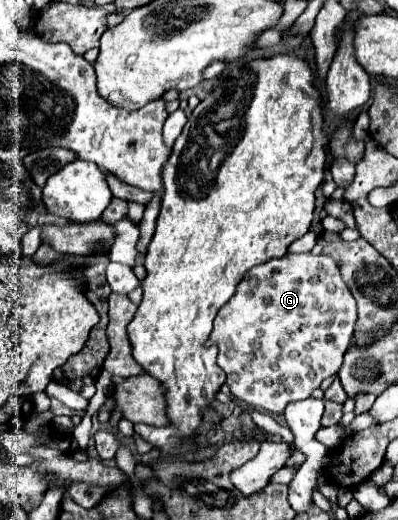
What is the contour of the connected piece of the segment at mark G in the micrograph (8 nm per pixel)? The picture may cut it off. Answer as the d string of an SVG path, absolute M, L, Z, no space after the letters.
M300 253L266 261L248 271L228 305L220 307L210 341L218 345L218 365L226 371L226 385L236 399L268 413L282 413L290 401L306 399L320 383L334 377L352 341L356 301L340 277L336 261L324 255Z

